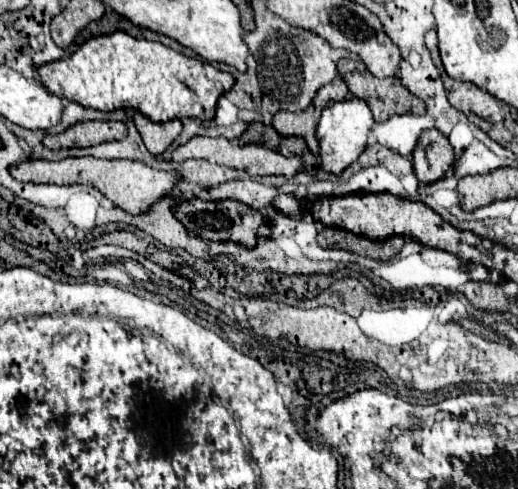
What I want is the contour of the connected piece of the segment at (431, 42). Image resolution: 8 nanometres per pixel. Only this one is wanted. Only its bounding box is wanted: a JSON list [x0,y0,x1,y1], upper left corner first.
[426,29,442,69]

